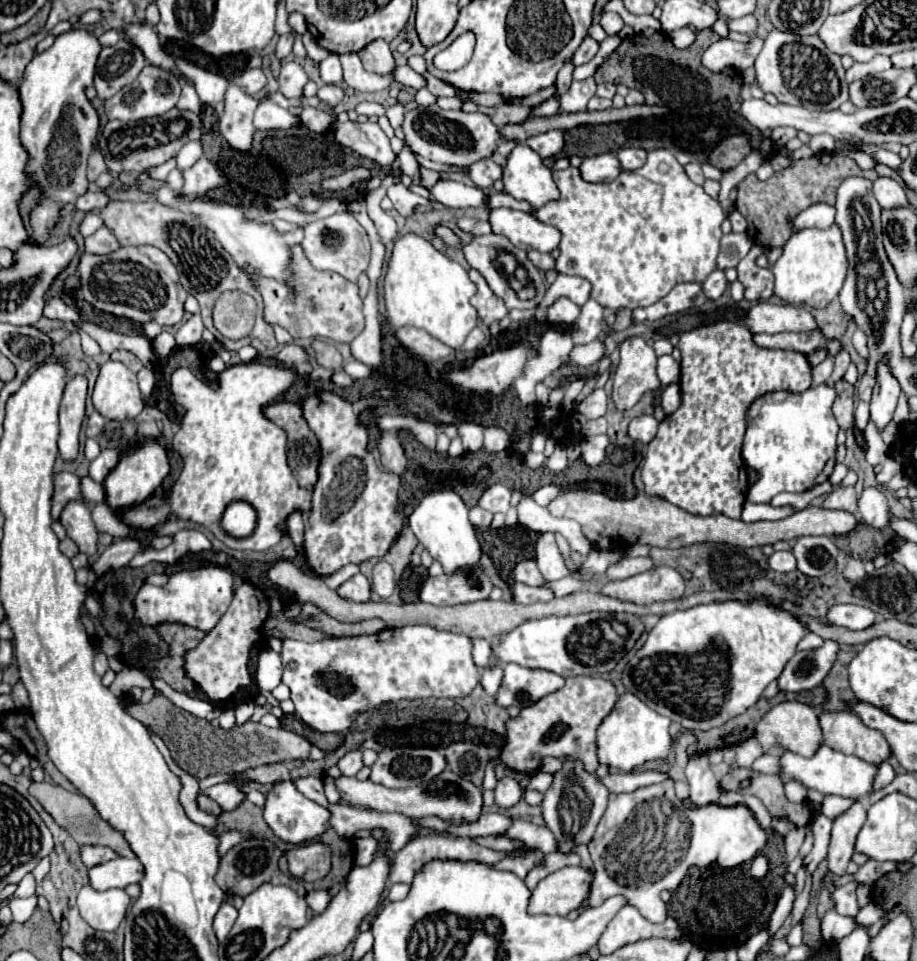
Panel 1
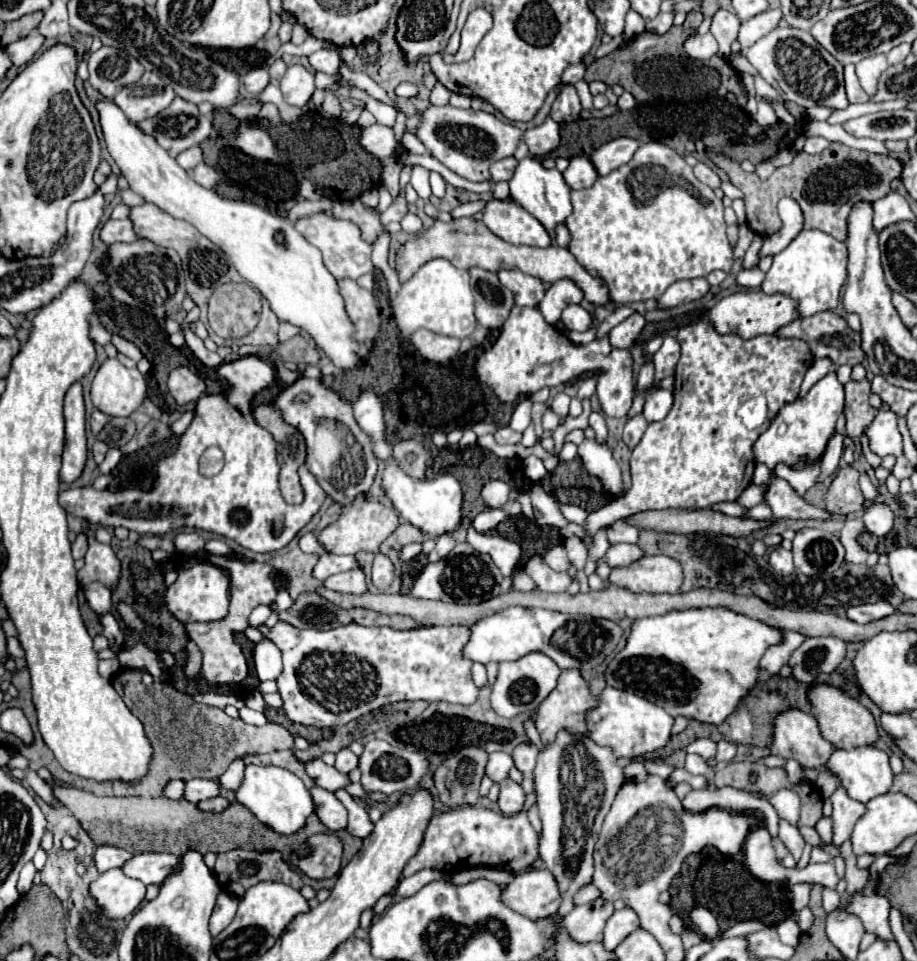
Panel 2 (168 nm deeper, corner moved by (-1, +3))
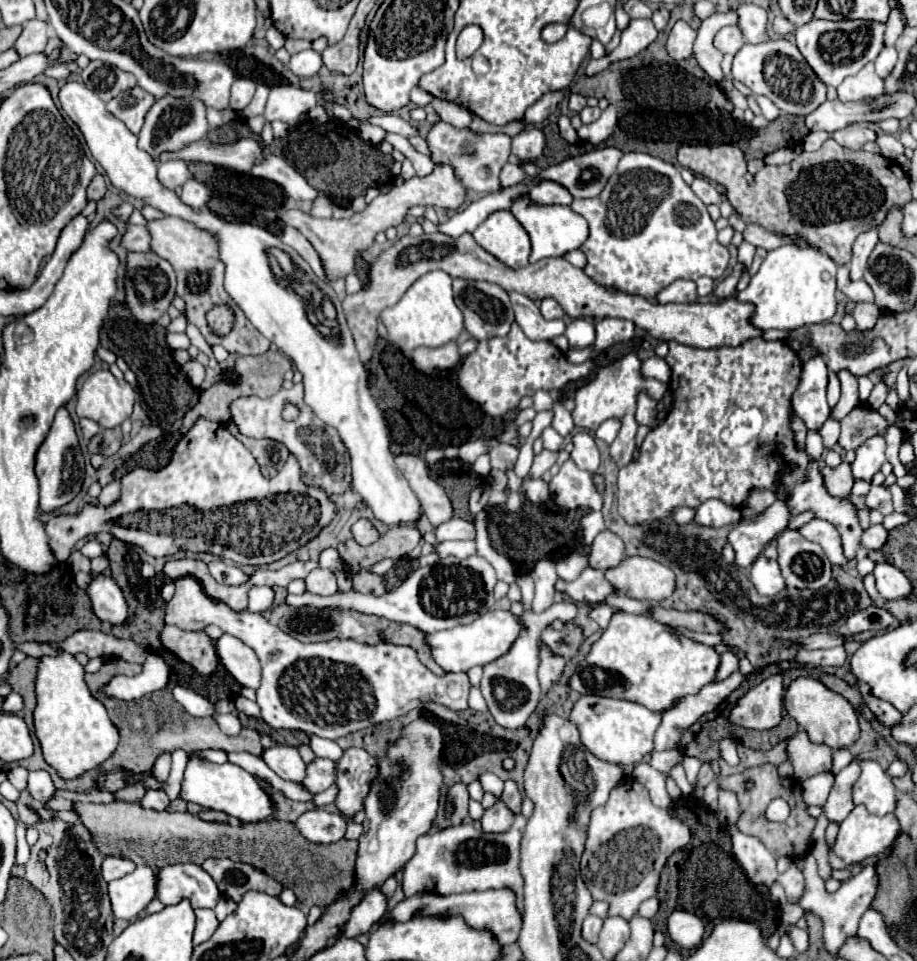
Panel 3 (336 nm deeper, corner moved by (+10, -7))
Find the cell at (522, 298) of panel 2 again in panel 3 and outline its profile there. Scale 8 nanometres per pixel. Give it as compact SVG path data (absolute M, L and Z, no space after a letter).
M511 292L509 296L513 302L515 320L531 340L553 340L555 336L565 332L565 322L545 320L529 296L519 294L519 292Z

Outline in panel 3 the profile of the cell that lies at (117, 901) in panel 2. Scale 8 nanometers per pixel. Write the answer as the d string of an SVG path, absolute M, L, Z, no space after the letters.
M137 866L135 872L109 882L115 918L135 920L157 898L157 868Z

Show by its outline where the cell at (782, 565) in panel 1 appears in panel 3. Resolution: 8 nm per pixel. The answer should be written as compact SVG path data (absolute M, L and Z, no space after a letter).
M763 554L753 562L749 578L757 592L761 592L761 596L775 596L785 588L777 560L769 560Z

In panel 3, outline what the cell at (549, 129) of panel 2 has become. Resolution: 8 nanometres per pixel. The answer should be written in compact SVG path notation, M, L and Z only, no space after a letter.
M529 126L529 128L525 128L521 134L517 134L513 138L511 152L517 154L525 162L525 160L535 160L537 156L541 156L543 146L545 146L543 132L539 128Z

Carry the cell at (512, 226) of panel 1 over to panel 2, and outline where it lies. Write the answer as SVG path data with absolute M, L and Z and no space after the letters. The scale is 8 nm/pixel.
M490 200L484 208L484 224L494 232L498 238L510 244L526 244L526 246L550 246L550 234L540 226L532 214L528 214L522 206L504 202L504 200Z

